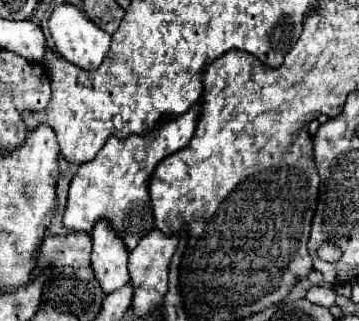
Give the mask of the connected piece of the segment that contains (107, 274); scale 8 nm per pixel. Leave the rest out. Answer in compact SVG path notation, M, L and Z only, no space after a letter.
M98 221L92 231L92 257L90 265L92 271L104 291L104 295L114 293L116 289L124 287L128 277L128 249L124 249L124 243L120 237L110 231L108 221Z

